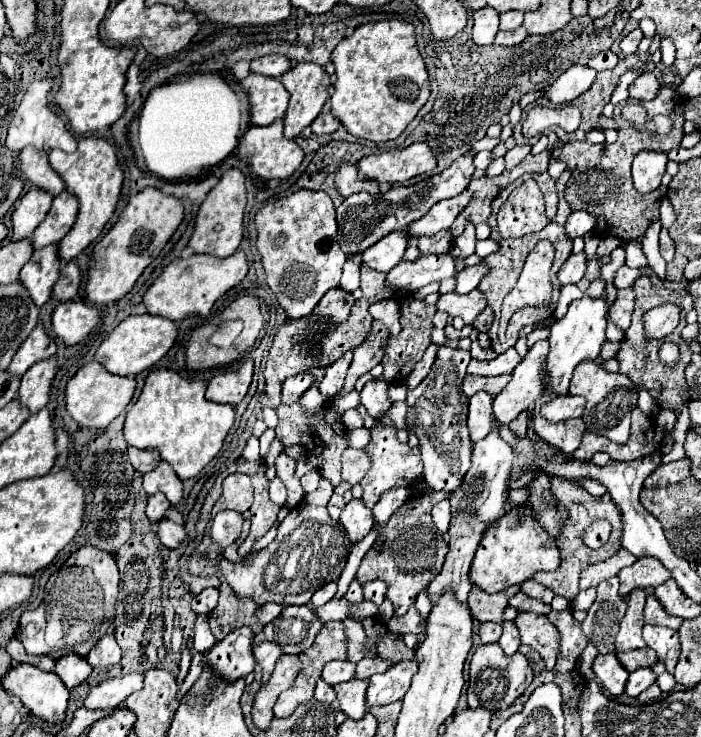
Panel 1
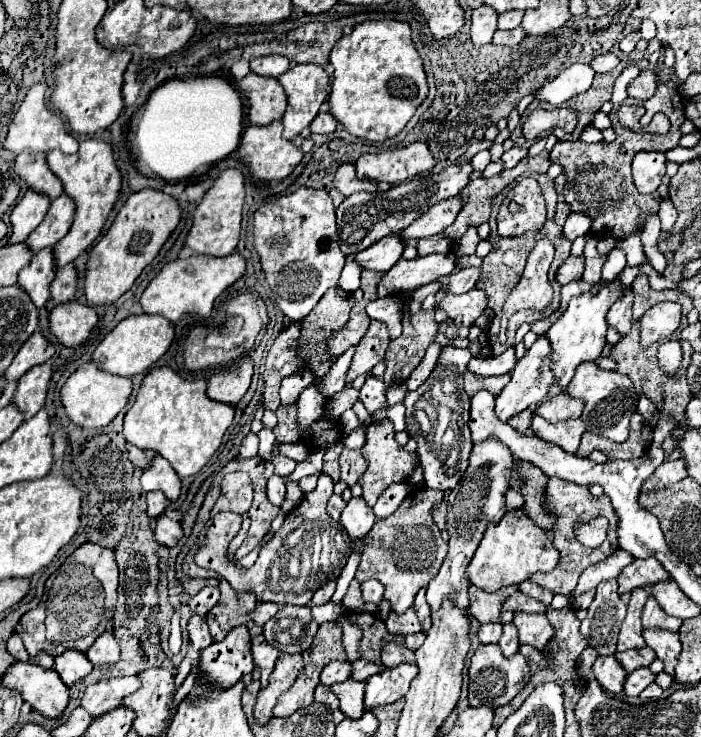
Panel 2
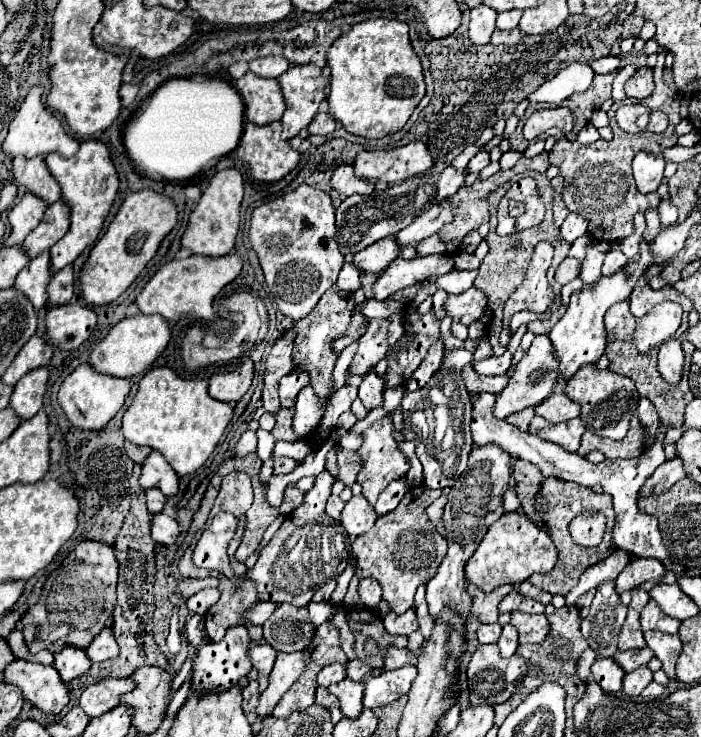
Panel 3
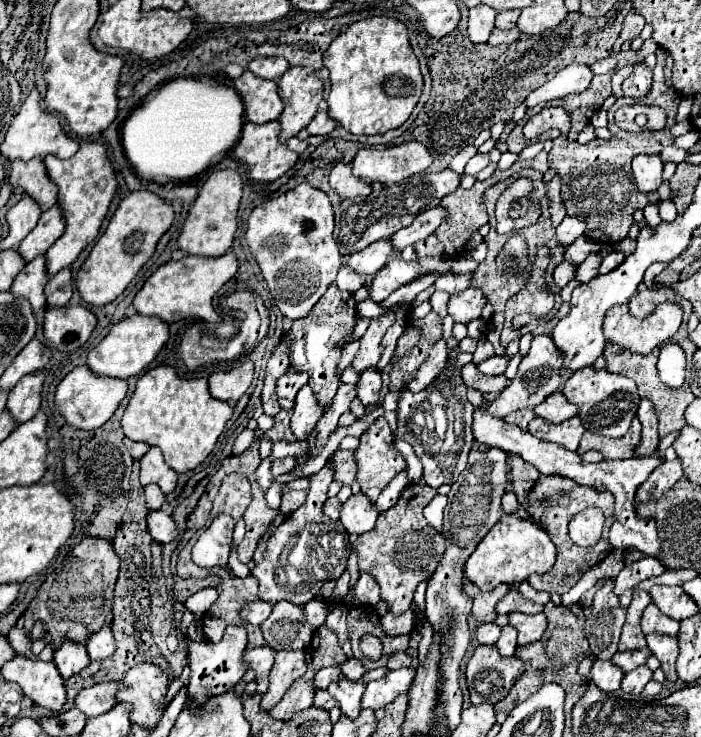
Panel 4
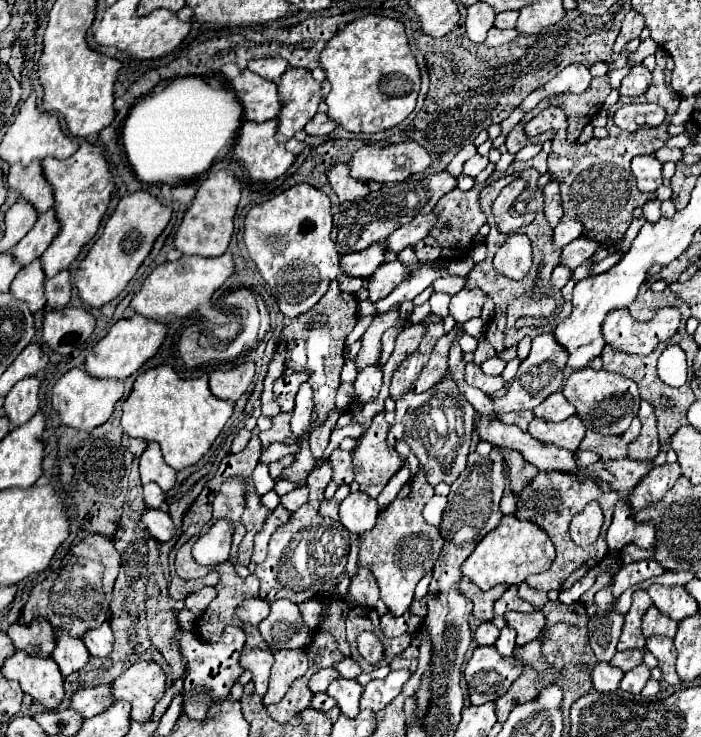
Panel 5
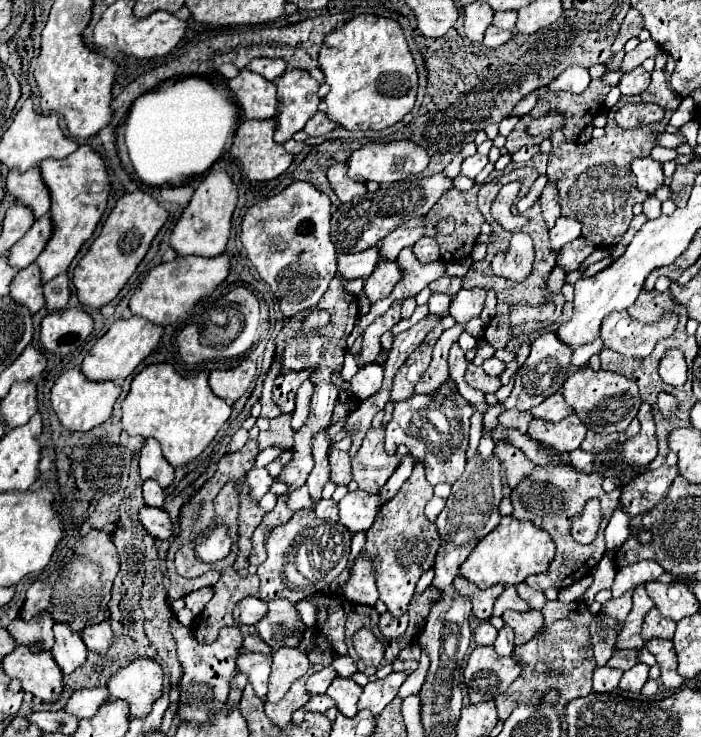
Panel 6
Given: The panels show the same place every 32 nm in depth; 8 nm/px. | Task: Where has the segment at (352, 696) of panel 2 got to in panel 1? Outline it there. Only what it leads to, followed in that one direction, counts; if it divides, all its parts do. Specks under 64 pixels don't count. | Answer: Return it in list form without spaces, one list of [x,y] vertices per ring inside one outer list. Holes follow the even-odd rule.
[[[356,678],[334,686],[336,698],[340,702],[340,710],[348,718],[360,720],[368,712],[368,708],[366,708],[366,688],[368,688],[368,680],[356,680]]]

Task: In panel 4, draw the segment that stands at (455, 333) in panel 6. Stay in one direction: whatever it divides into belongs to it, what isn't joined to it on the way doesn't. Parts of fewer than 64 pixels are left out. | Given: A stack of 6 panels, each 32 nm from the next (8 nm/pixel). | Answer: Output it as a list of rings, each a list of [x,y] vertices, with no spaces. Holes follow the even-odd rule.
[[[438,340],[438,342],[432,346],[426,362],[418,368],[418,372],[416,372],[414,378],[410,380],[408,390],[410,390],[410,392],[420,392],[420,390],[424,390],[426,386],[430,386],[430,382],[444,370],[446,358],[448,358],[446,342],[444,342],[444,340]]]

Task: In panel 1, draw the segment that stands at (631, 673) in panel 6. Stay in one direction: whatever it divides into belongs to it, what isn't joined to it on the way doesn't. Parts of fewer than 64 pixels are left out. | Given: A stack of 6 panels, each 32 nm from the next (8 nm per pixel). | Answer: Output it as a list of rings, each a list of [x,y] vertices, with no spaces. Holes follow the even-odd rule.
[[[640,668],[640,670],[636,670],[636,672],[630,674],[628,684],[626,684],[626,694],[630,698],[636,698],[640,692],[644,692],[654,682],[656,682],[656,674],[650,668]]]

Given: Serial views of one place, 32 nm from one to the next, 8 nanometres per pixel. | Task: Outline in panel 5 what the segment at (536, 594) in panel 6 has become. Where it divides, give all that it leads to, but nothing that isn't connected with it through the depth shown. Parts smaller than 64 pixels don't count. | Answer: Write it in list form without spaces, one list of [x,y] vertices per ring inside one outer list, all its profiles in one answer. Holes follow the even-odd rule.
[[[522,582],[522,584],[518,586],[518,594],[520,594],[520,598],[524,598],[526,602],[536,604],[536,606],[540,606],[540,608],[548,602],[548,594],[546,594],[546,592],[534,590],[534,588],[530,588],[526,582]]]

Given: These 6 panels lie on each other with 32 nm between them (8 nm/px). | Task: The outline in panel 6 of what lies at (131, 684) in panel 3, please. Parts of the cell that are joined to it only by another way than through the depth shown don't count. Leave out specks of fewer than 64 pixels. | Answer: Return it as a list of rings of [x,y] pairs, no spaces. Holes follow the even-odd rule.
[[[88,688],[88,690],[76,690],[72,698],[66,704],[66,712],[72,712],[78,718],[90,718],[98,712],[100,706],[104,706],[110,700],[108,688]]]

